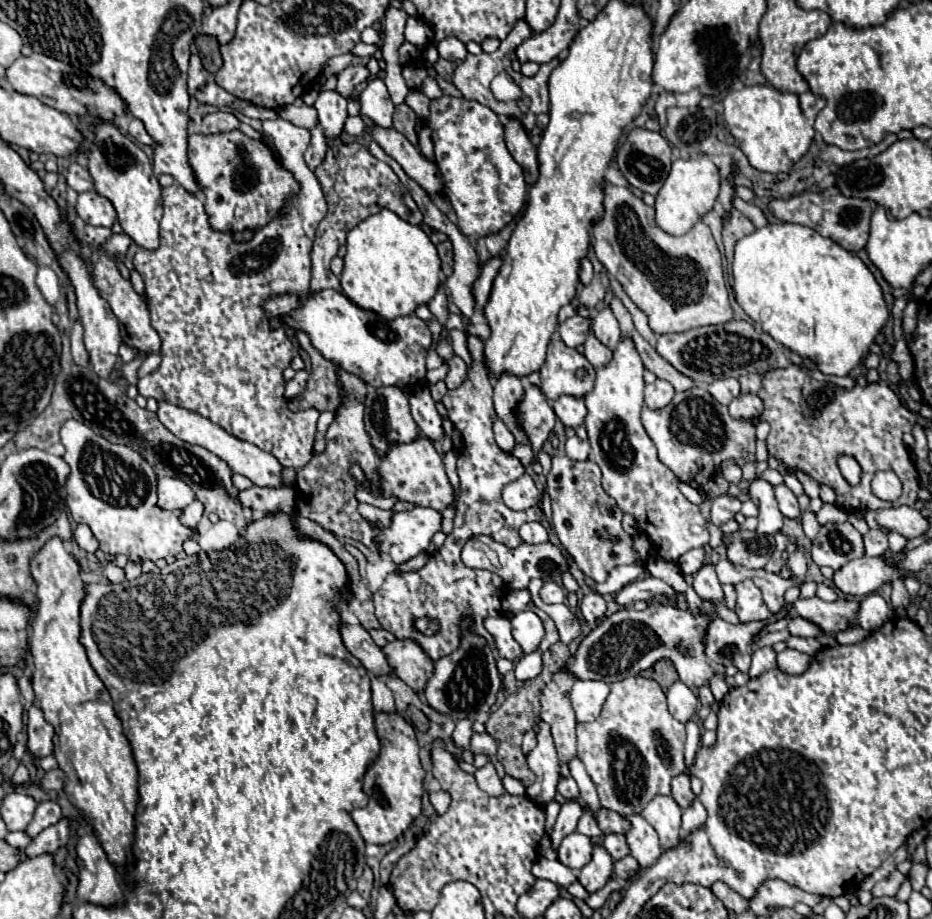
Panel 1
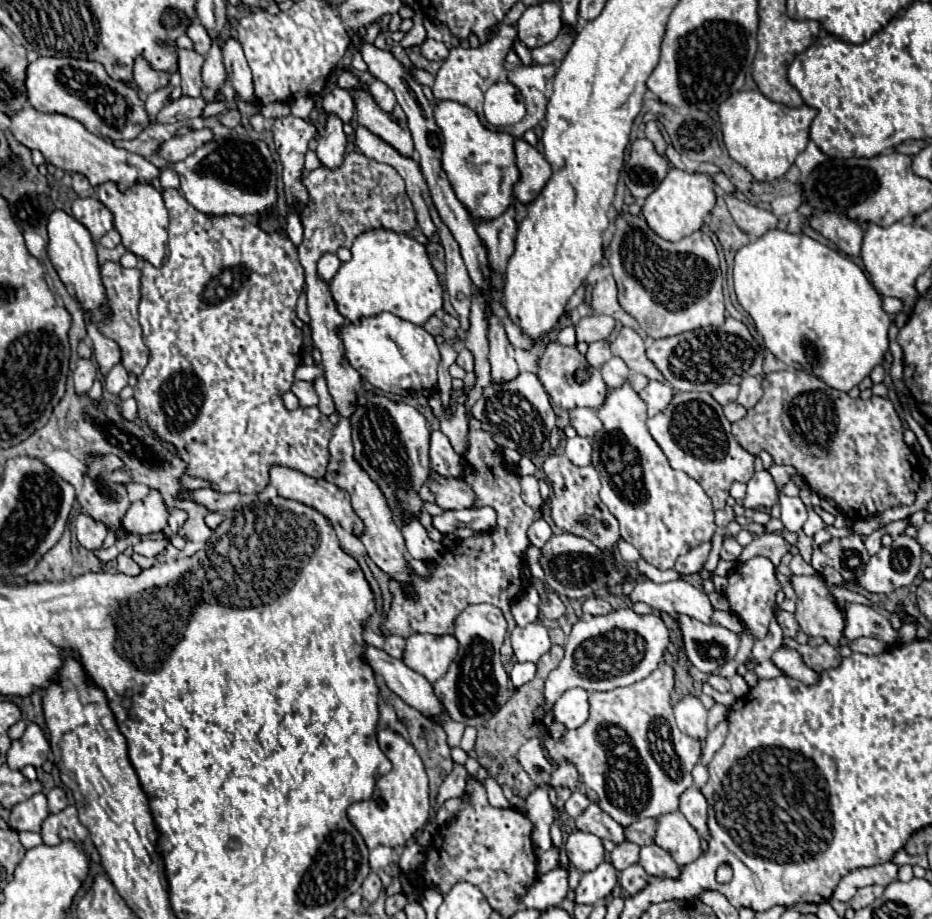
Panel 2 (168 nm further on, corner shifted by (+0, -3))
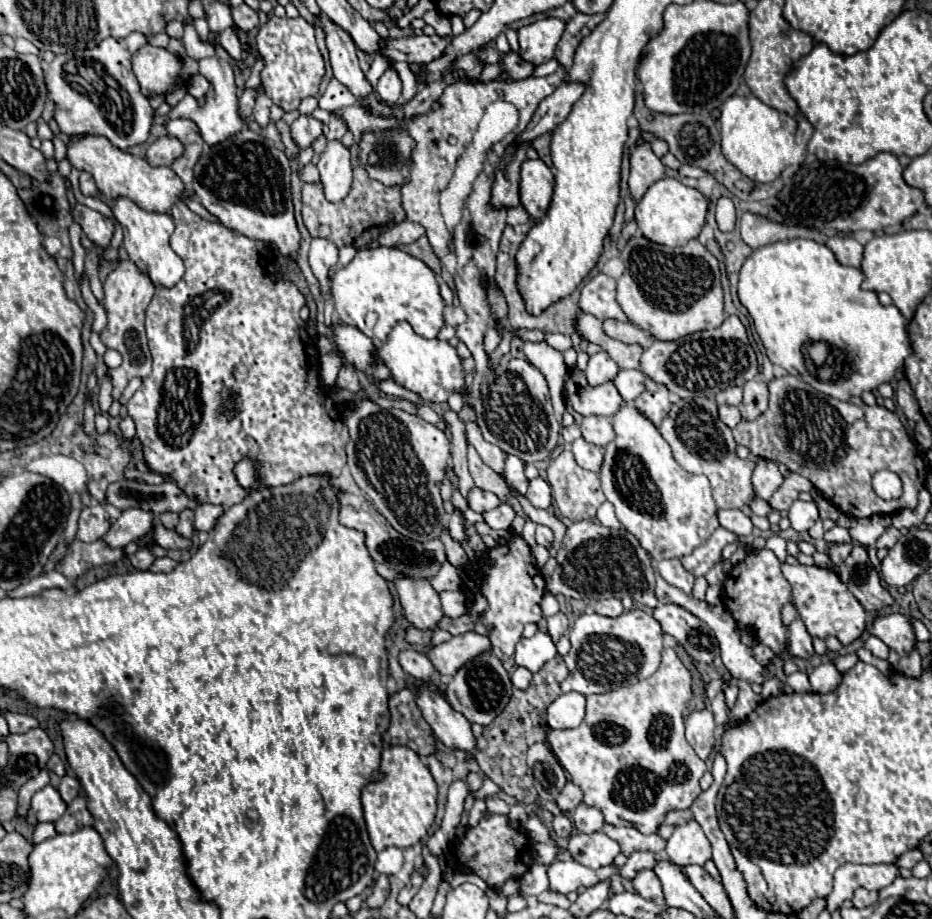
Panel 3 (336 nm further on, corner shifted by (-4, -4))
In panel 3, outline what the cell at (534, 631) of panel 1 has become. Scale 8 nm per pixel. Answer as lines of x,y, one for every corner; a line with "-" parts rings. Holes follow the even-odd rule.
536,632
532,638
520,638
516,644
516,666
524,666
530,672
538,672
548,660
556,656
556,644
548,632

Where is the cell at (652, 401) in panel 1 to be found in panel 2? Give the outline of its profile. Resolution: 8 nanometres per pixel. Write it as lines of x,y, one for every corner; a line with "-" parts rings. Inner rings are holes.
650,381
646,385
646,389
642,389
638,395
648,405
648,417
654,417
656,413
660,413
660,411
664,411
668,407
674,393
672,393
672,387
668,383

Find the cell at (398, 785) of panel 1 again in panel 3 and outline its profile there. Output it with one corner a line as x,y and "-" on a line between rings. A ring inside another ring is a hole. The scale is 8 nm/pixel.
386,746
380,764
384,778
362,790
362,810
370,842
376,852
396,846
408,848
420,842
436,816
436,784
420,756
408,746

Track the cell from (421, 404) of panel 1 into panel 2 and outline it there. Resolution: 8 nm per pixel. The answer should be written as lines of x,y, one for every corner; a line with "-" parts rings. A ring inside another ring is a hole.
432,431
430,439
432,469
444,479
462,477
462,457
452,449
448,437
442,431

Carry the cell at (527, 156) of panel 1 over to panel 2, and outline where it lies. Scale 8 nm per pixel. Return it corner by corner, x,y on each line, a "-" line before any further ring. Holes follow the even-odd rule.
522,139
516,141
516,167
520,171
520,179
514,185
514,195
522,205
528,205
538,197
550,179
552,169
550,163
538,153
538,149

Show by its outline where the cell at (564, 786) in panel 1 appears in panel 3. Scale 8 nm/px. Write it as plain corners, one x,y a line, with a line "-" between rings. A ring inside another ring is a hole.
582,802
572,812
572,822
574,822
576,830
580,830
584,834
592,834
592,832
598,832
602,828
604,816
596,808
592,808
592,806
588,806
588,804

